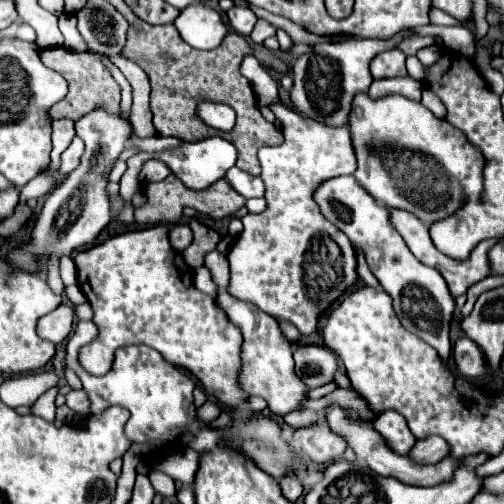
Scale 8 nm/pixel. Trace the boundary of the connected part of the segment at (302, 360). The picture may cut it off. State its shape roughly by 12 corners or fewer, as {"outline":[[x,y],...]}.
{"outline":[[300,345],[296,375],[310,389],[330,383],[338,357],[328,347]]}

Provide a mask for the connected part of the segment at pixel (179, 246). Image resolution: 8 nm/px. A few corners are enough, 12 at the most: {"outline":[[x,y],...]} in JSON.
{"outline":[[186,223],[176,225],[170,243],[176,251],[192,243],[192,231]]}

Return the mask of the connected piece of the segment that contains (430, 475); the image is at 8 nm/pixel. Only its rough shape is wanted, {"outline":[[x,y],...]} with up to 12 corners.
{"outline":[[326,407],[330,431],[344,437],[380,477],[432,487],[448,481],[456,459],[420,465],[398,455],[370,423]]}

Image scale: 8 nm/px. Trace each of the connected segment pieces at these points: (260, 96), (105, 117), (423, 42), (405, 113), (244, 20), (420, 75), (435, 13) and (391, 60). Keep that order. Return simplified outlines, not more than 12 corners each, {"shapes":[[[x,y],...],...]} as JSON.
{"shapes":[[[254,55],[240,72],[260,107],[280,101],[276,81]],[[106,109],[76,121],[80,165],[46,197],[26,243],[8,255],[38,273],[110,223],[108,175],[132,137]],[[408,37],[400,43],[406,55],[436,43],[436,37]],[[352,101],[354,177],[426,225],[480,199],[484,157],[420,101]],[[248,7],[226,11],[228,23],[240,35],[250,35],[256,15]],[[408,57],[408,75],[418,81],[426,81],[426,67],[418,57]],[[435,7],[429,12],[430,23],[455,26],[459,20]],[[400,49],[378,53],[370,71],[374,79],[404,77],[406,55]]]}

